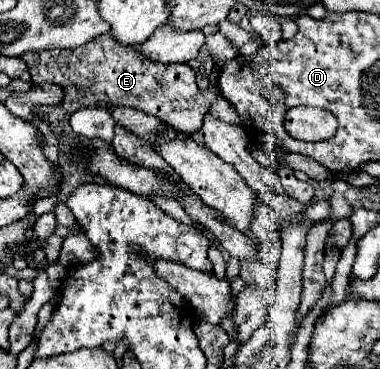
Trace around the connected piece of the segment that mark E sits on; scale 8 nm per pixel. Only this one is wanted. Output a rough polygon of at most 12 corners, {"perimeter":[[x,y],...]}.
{"perimeter":[[110,33],[20,55],[62,109],[134,107],[196,133],[219,91]]}

